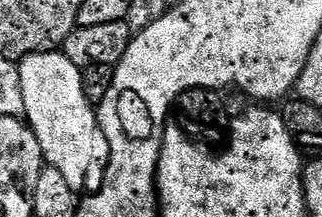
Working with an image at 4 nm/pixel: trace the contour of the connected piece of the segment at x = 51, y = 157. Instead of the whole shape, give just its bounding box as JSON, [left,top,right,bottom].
[18,51,101,192]

